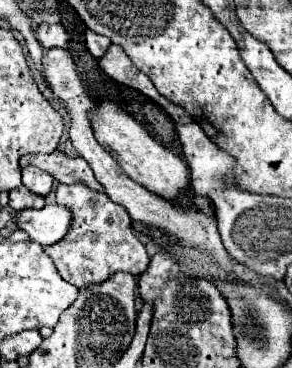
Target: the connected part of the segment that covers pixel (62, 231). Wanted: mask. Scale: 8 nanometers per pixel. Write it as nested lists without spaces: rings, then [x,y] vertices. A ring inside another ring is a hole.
[[[59,203],[45,205],[43,209],[25,209],[17,215],[19,229],[23,229],[31,237],[31,241],[43,247],[59,243],[69,233],[71,221],[71,209]]]

